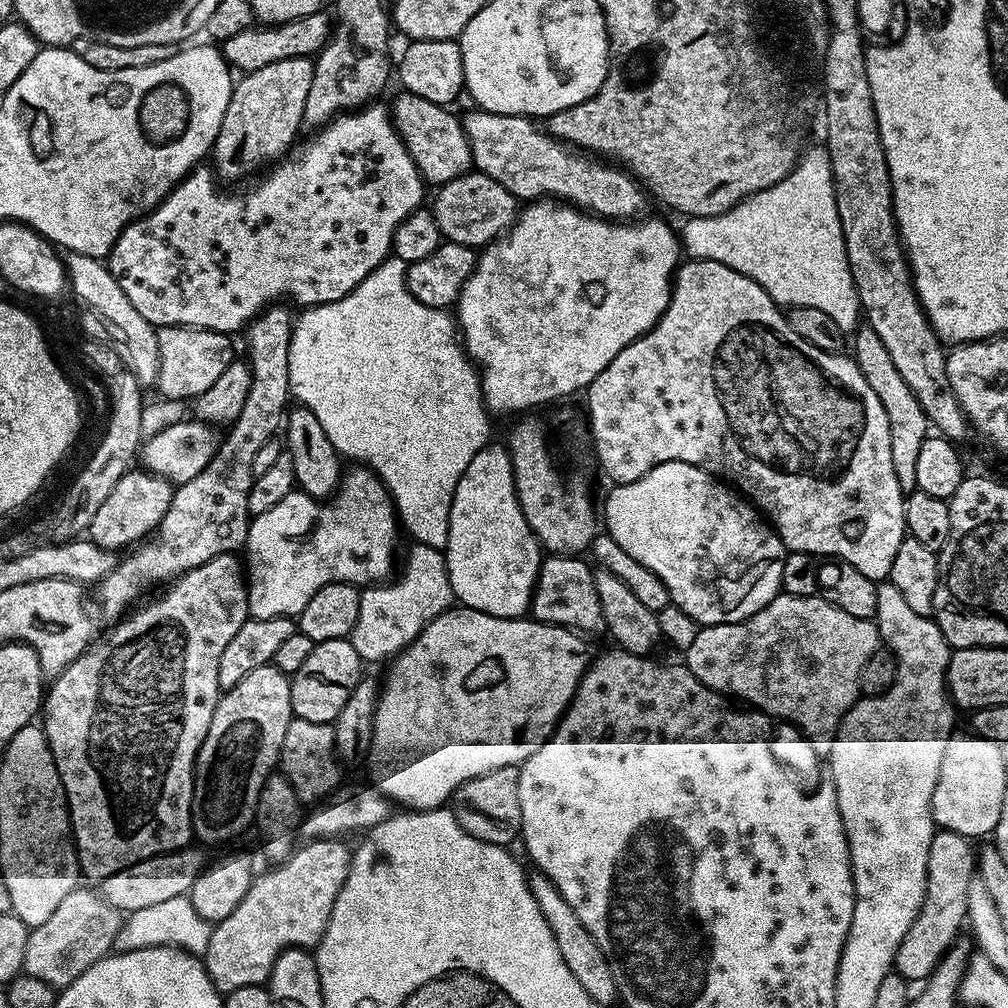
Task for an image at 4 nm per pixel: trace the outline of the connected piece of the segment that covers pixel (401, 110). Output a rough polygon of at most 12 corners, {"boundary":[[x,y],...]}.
{"boundary":[[401,91],[392,125],[439,186],[473,171],[461,117]]}

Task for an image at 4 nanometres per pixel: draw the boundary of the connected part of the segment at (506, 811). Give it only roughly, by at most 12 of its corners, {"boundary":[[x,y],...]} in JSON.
{"boundary":[[517,766],[462,782],[450,810],[466,834],[520,836]]}

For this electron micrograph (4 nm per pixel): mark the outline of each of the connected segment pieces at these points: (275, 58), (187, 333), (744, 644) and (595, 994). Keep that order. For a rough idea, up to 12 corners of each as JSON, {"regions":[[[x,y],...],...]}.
{"regions":[[[321,10],[253,26],[223,41],[225,60],[247,74],[323,50],[333,17]],[[156,329],[168,400],[191,402],[234,359],[231,335]],[[777,594],[701,627],[686,667],[831,745],[881,644],[872,620]],[[527,873],[530,894],[578,986],[617,1003],[614,970],[570,902],[546,874]]]}

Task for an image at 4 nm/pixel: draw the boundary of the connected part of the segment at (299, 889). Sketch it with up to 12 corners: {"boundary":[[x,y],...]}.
{"boundary":[[340,838],[261,871],[214,924],[217,992],[263,985],[312,950],[350,874]]}

